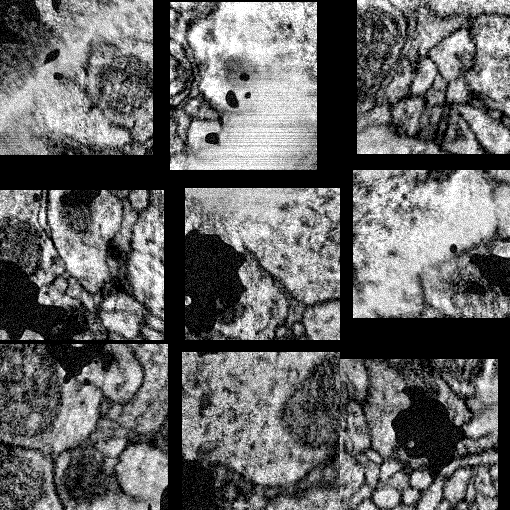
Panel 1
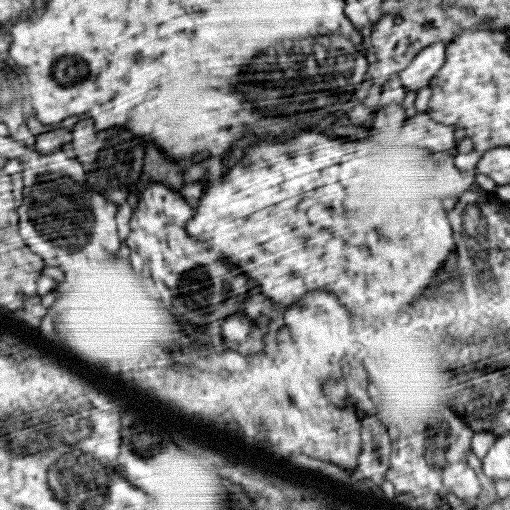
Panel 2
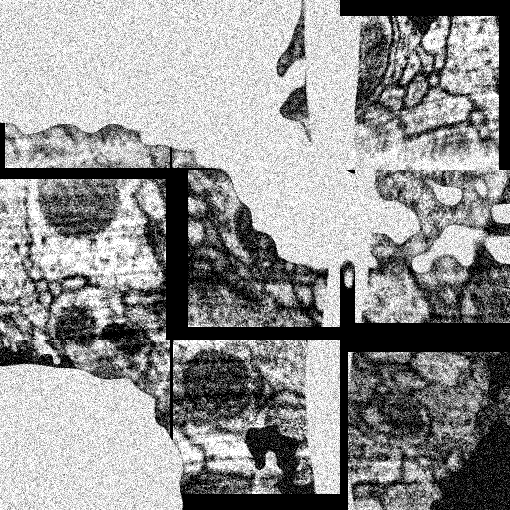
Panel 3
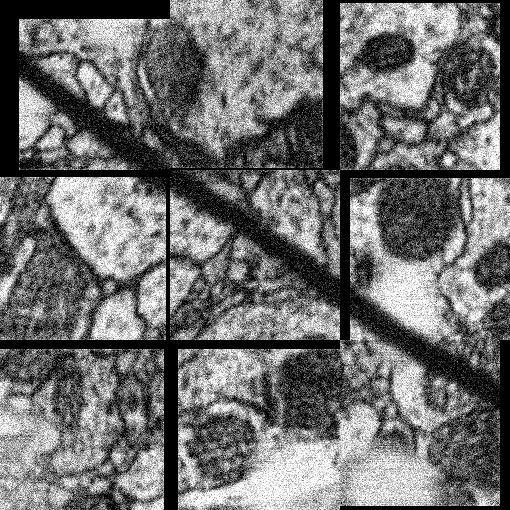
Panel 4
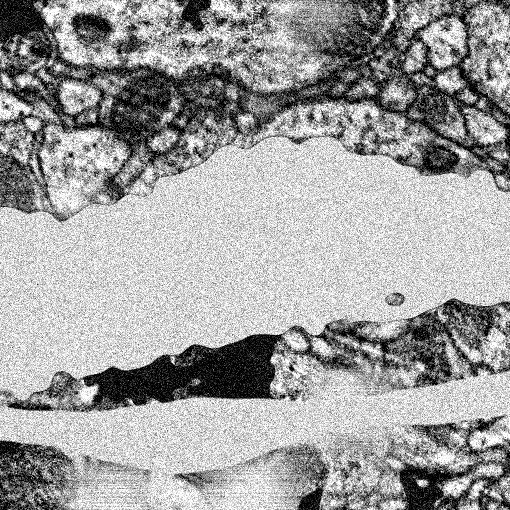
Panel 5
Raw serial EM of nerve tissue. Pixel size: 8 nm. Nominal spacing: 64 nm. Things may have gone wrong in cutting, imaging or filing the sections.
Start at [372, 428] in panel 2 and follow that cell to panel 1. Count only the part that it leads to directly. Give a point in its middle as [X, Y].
[357, 422]

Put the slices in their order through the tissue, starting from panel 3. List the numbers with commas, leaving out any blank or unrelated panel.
3, 2, 4, 1, 5

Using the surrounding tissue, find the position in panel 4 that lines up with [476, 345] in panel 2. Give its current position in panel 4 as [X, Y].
[34, 315]

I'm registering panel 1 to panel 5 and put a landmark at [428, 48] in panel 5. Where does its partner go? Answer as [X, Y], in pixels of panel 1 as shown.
[440, 64]

